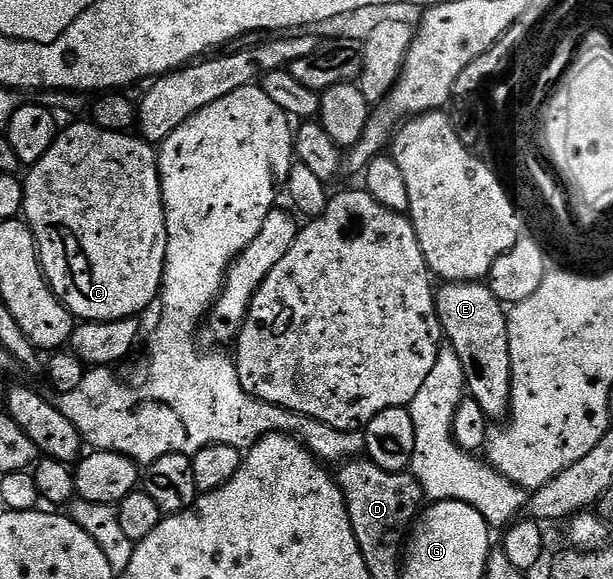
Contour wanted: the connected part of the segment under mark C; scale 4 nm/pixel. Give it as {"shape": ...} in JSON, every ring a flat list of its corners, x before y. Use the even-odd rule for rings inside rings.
{"shape":[[85,120,66,130,64,127,51,148,28,170,29,175,23,178,23,218,33,234,49,289,74,319,114,322,120,318,137,318,152,302,154,305,161,292,167,248,157,150,140,136,107,132]]}

